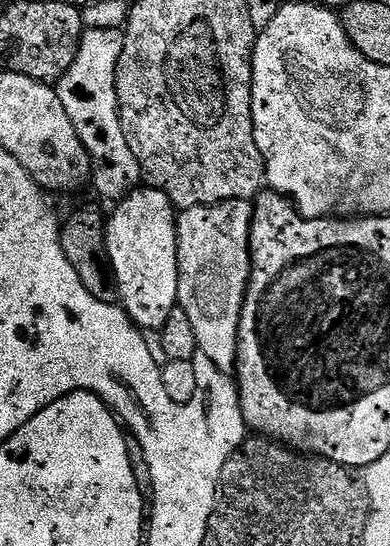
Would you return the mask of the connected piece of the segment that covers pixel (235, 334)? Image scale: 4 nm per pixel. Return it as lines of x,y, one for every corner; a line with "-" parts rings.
248,201
191,207
177,218
177,304
191,319
199,352
227,374
237,367
239,327
253,270
249,254
252,226
253,205

